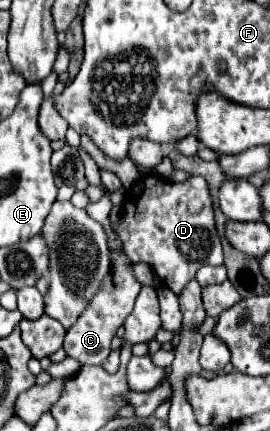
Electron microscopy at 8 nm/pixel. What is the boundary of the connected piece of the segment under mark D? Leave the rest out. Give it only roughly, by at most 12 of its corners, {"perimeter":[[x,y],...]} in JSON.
{"perimeter":[[145,176],[113,228],[173,294],[223,264],[207,182]]}

